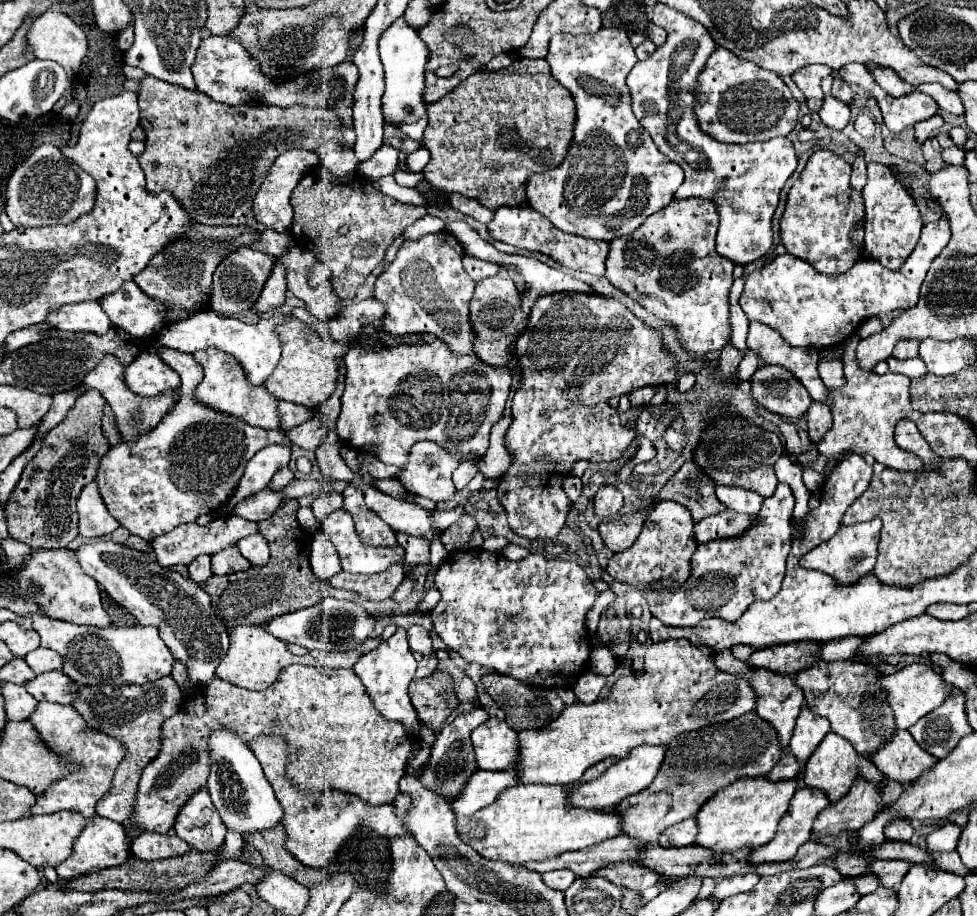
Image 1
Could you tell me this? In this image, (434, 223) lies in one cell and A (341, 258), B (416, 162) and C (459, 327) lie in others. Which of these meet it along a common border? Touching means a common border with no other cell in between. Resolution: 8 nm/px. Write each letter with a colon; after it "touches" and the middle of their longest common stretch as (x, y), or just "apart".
A: touches (412, 223)
B: apart
C: touches (423, 235)

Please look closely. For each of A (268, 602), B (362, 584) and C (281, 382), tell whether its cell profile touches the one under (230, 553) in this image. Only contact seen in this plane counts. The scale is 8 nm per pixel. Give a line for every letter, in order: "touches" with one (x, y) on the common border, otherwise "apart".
A: touches (232, 573)
B: apart
C: apart

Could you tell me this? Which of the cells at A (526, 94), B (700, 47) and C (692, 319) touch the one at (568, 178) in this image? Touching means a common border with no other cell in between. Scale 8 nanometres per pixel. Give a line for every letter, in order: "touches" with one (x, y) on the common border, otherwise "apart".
A: touches (572, 128)
B: touches (649, 132)
C: touches (643, 221)

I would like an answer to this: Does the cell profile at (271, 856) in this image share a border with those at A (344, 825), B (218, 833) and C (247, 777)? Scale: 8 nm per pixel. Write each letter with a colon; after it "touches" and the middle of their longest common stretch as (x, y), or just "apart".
A: touches (293, 855)
B: apart
C: touches (261, 830)

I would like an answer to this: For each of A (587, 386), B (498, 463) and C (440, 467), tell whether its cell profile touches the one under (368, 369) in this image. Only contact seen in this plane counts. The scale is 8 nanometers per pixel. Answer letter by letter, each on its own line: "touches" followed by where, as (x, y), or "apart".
A: touches (514, 352)
B: touches (488, 436)
C: touches (435, 443)

